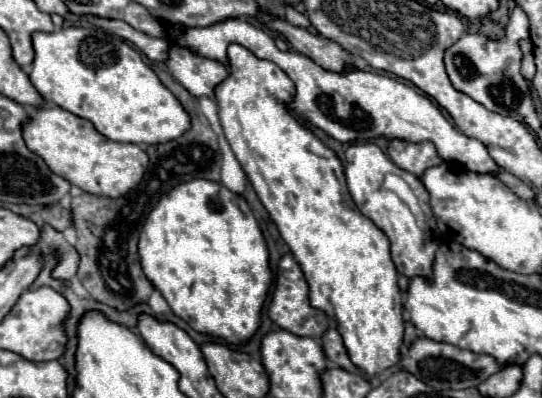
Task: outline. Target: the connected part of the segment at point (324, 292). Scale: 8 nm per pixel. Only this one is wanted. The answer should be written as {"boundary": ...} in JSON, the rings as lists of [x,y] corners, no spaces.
{"boundary":[[[233,43],[227,49],[227,55],[231,77],[227,77],[215,89],[219,121],[225,139],[231,145],[261,203],[277,223],[281,237],[295,255],[295,261],[299,263],[309,283],[311,305],[323,311],[327,319],[337,323],[337,331],[343,337],[349,359],[359,371],[365,373],[365,379],[377,379],[383,371],[395,367],[401,361],[401,345],[405,335],[403,295],[397,285],[397,269],[391,261],[389,239],[355,207],[345,185],[343,165],[337,155],[285,109],[285,103],[295,95],[293,81],[275,63],[257,59],[241,45]]]}

